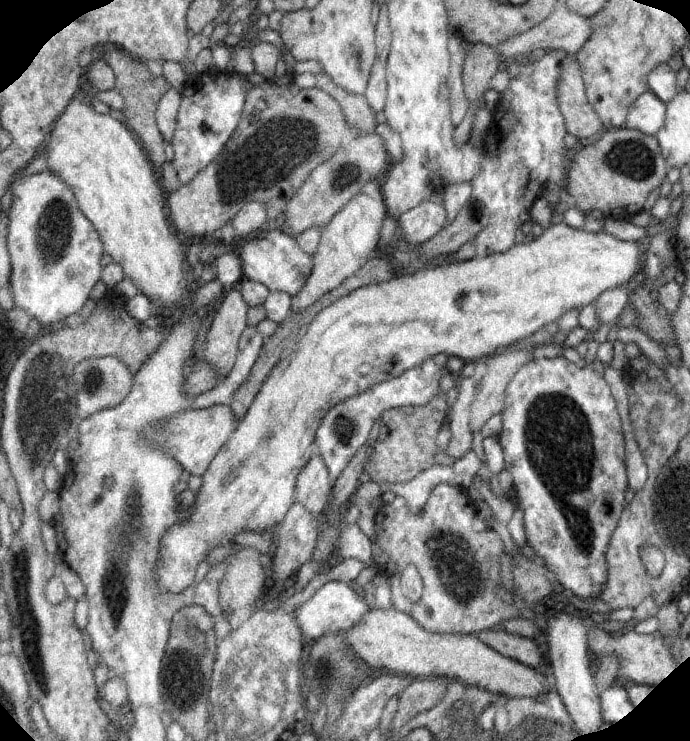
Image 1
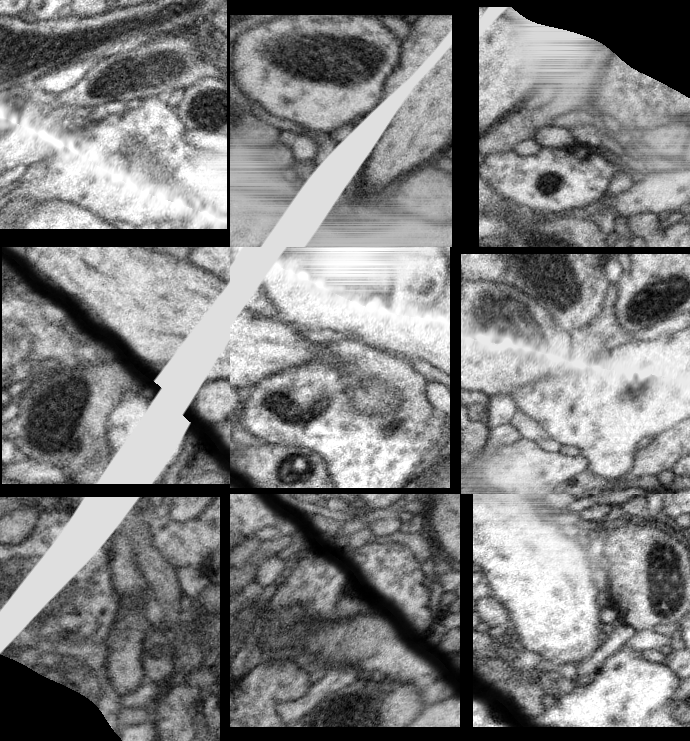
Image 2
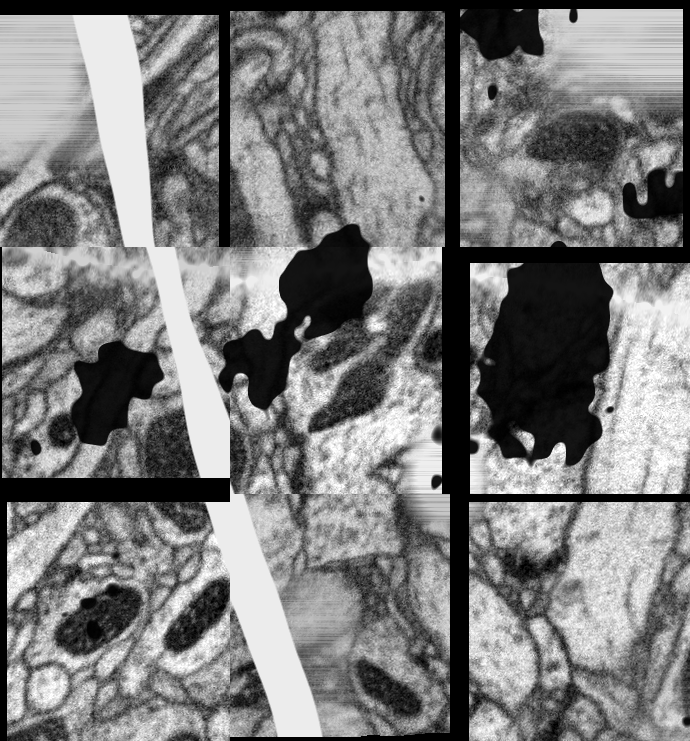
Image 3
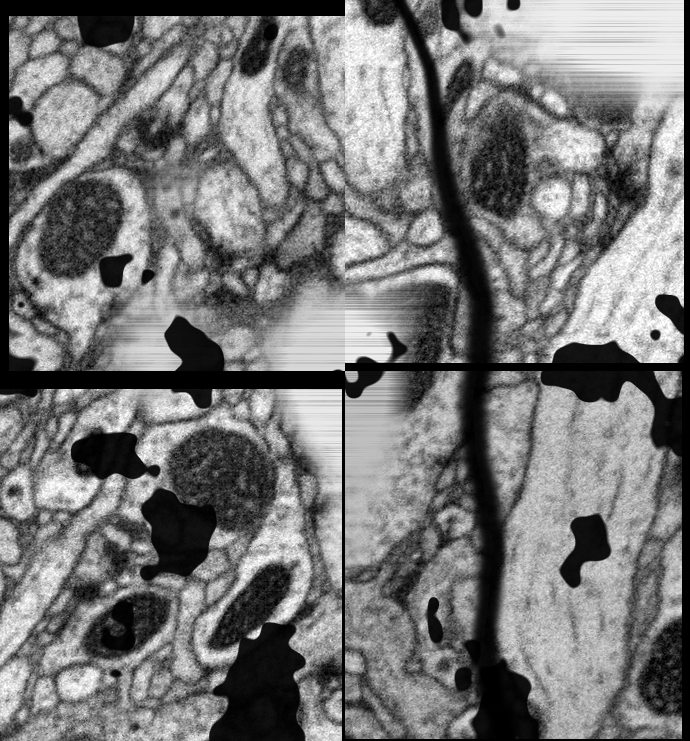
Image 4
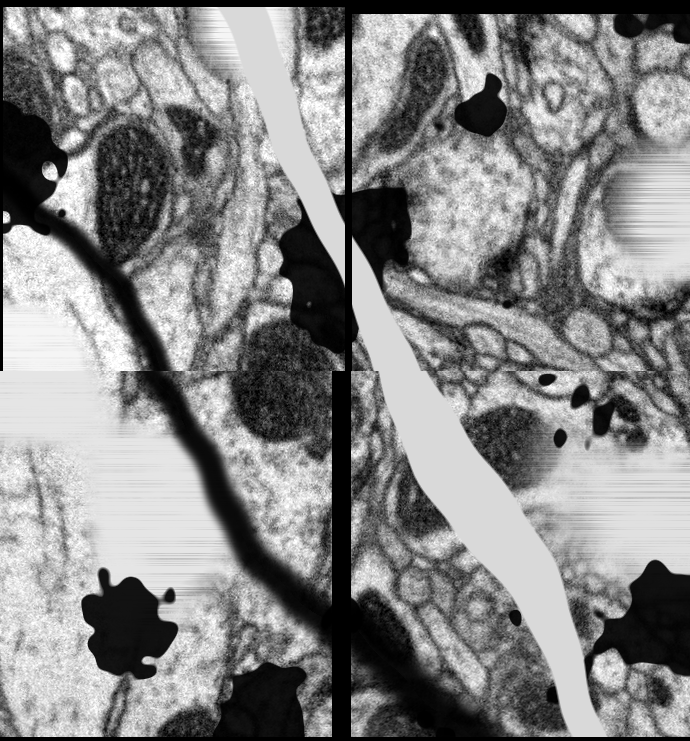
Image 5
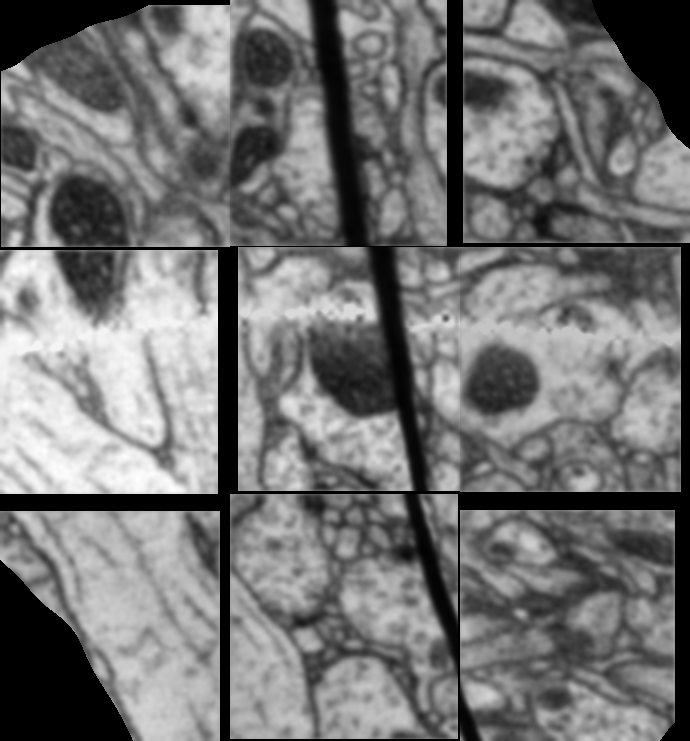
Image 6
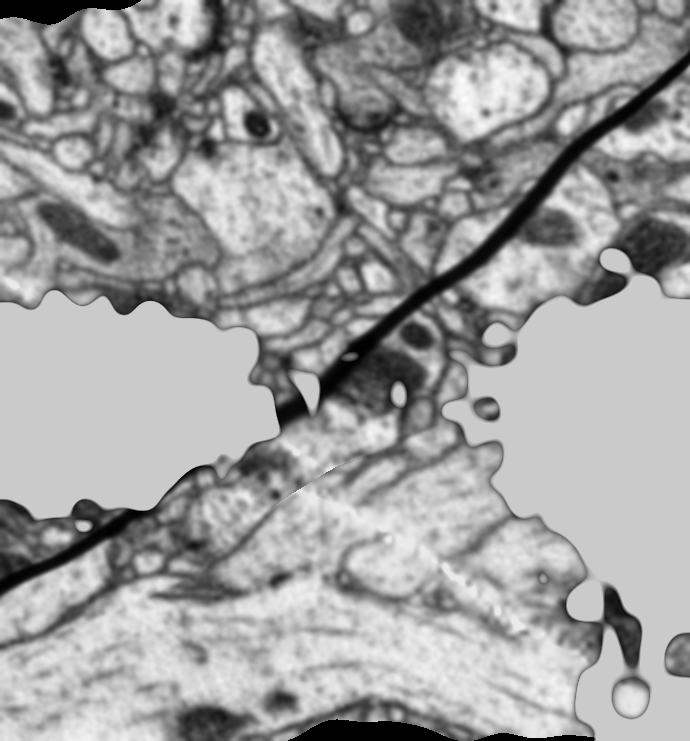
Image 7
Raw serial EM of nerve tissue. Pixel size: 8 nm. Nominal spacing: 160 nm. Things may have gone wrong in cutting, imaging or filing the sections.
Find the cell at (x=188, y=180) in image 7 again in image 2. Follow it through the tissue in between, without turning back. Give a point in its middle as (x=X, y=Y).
(x=500, y=320)

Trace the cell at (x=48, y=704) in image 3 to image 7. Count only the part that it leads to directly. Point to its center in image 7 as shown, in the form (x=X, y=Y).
(x=72, y=152)

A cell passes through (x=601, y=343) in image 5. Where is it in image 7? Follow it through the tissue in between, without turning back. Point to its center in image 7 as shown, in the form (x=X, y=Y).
(x=415, y=143)

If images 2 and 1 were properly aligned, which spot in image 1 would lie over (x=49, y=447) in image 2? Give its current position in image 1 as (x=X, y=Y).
(x=360, y=696)

